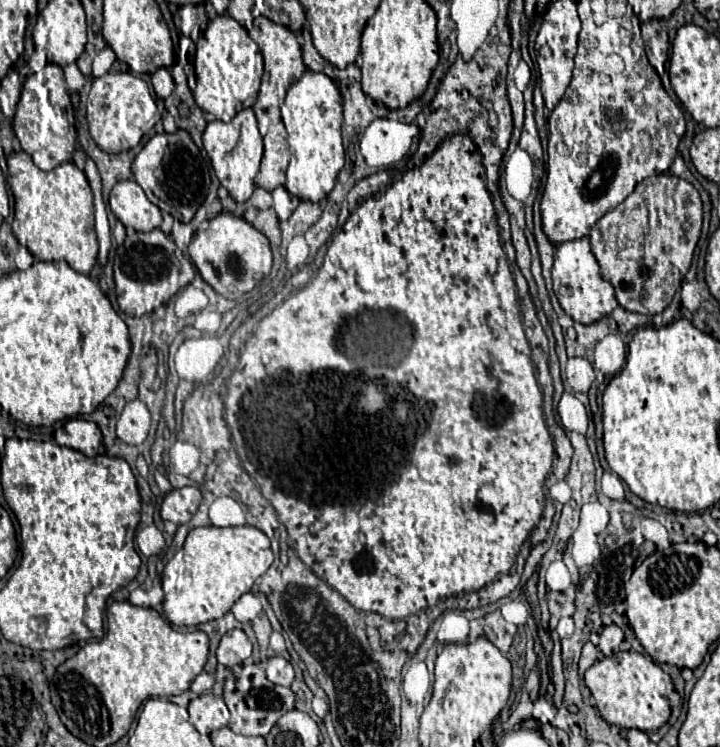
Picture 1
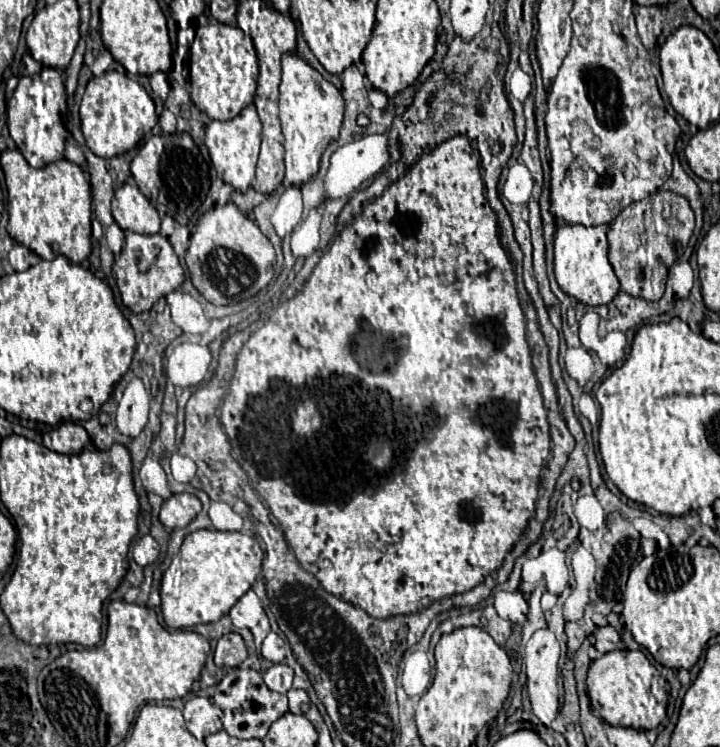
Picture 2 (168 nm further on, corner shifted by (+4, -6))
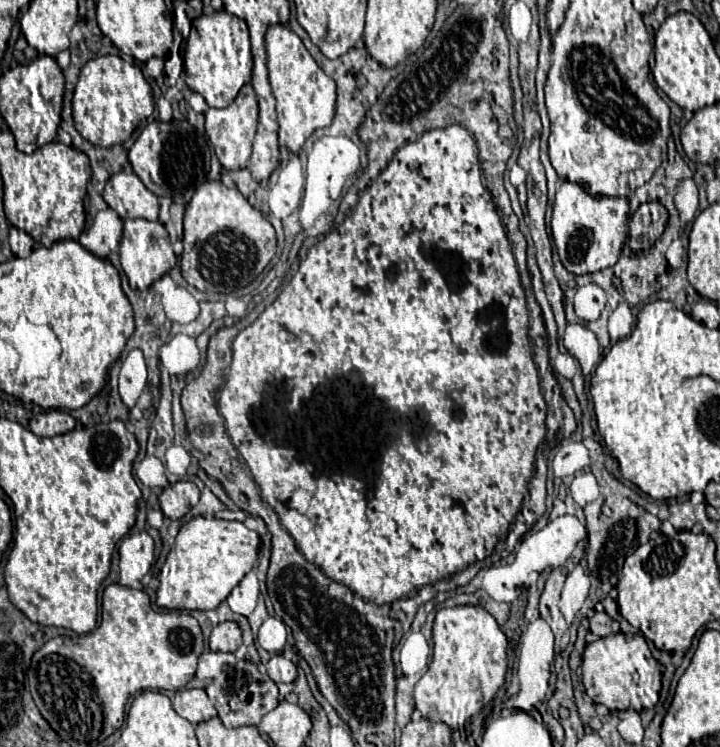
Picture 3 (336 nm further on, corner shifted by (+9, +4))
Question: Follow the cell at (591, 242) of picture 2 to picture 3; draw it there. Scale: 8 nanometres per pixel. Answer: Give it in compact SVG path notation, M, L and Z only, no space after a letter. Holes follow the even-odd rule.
M563 181L555 197L551 233L565 269L569 269L573 275L583 275L615 265L627 237L627 219L627 197L591 195L581 183Z

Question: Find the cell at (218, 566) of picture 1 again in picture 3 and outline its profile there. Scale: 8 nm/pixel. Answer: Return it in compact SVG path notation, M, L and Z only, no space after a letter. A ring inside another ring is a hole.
M204 516L191 519L179 529L173 557L167 557L159 573L155 604L165 609L215 609L221 601L225 601L229 589L233 589L233 585L251 571L259 543L257 531L251 531L241 521Z

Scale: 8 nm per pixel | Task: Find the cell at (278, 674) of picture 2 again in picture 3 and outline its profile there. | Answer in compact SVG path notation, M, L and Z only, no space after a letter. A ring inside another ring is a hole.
M275 655L267 663L267 675L275 683L291 683L297 679L297 667L289 659L285 659L283 655Z

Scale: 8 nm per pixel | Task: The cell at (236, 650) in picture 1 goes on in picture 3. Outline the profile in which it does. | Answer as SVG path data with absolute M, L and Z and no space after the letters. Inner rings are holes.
M223 621L213 627L209 637L211 651L237 651L241 645L241 629L235 621Z

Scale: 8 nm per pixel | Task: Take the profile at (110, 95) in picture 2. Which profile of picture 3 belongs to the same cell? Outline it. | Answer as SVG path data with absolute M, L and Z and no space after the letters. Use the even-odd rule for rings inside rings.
M103 55L89 59L73 93L75 129L93 145L113 147L127 141L135 127L145 121L155 109L151 87L137 65L125 63L119 55Z

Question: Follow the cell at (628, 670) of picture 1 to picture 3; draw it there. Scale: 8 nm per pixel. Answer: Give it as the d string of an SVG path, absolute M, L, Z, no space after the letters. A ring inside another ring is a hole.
M615 633L587 643L583 653L583 687L593 703L601 703L611 711L633 707L635 711L655 707L661 689L661 665L651 655L643 635Z

